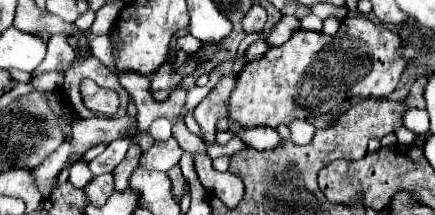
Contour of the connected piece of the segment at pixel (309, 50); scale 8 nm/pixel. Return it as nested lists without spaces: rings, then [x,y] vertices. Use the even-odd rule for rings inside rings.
[[[348,16],[342,20],[336,36],[326,36],[322,32],[296,30],[288,42],[282,46],[272,46],[262,58],[248,62],[242,72],[236,76],[236,86],[228,98],[228,118],[238,122],[242,128],[270,126],[278,128],[280,124],[288,126],[294,120],[314,120],[332,112],[334,106],[340,106],[352,96],[374,96],[382,98],[394,92],[400,82],[400,76],[408,62],[398,56],[402,48],[402,38],[388,28],[370,22],[364,16]]]

